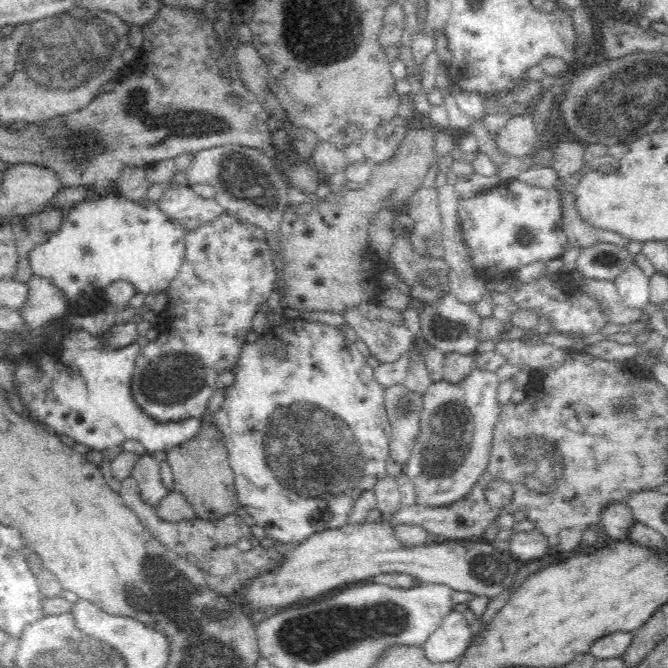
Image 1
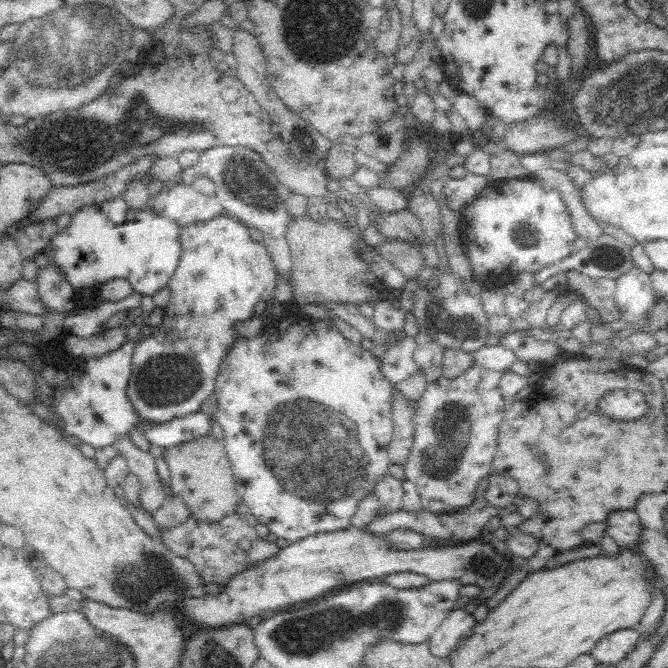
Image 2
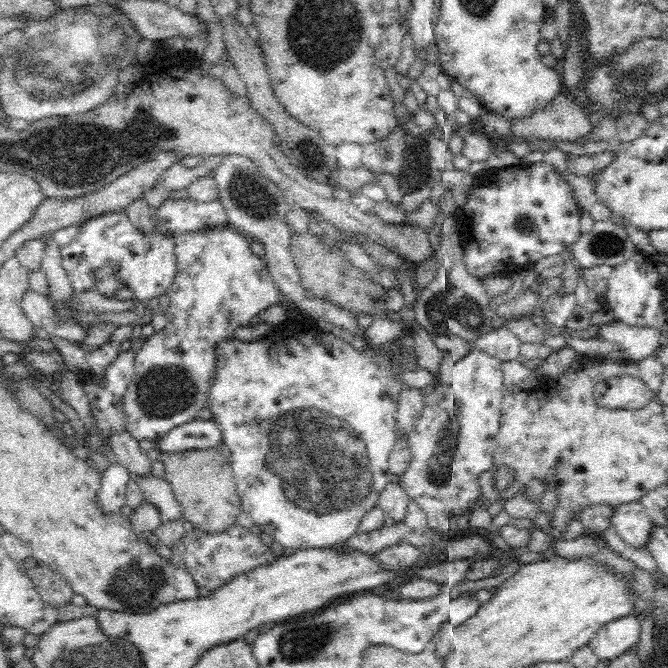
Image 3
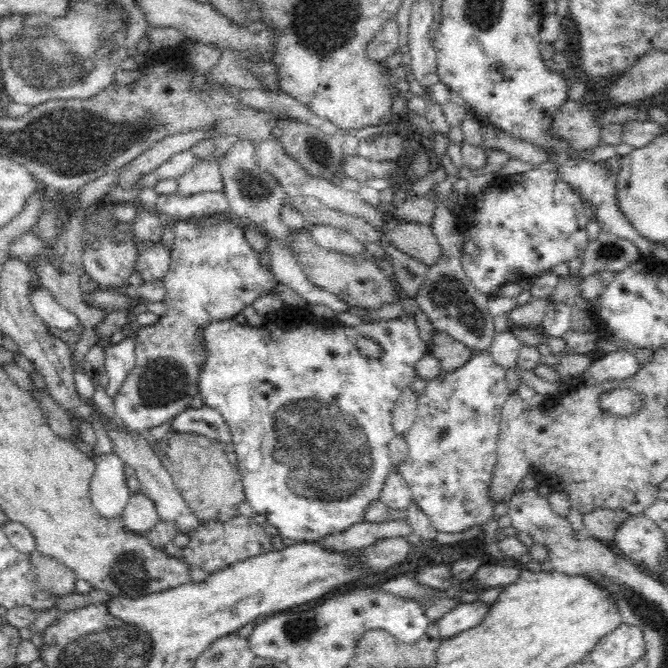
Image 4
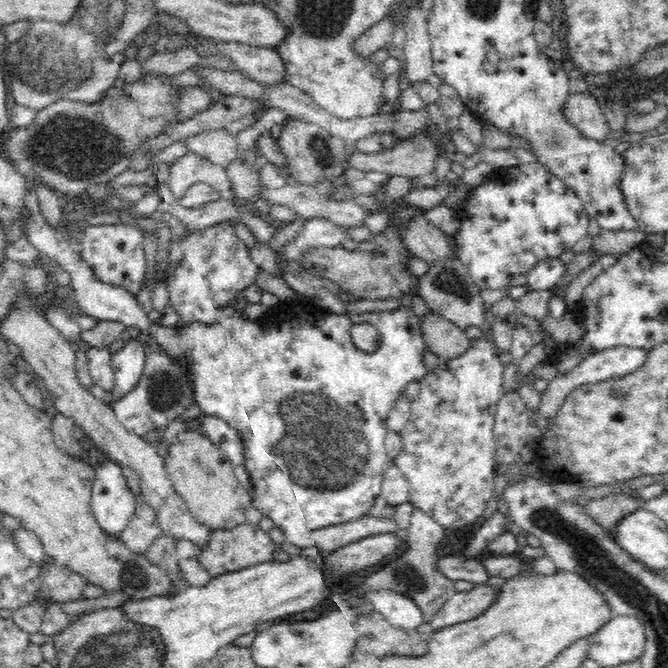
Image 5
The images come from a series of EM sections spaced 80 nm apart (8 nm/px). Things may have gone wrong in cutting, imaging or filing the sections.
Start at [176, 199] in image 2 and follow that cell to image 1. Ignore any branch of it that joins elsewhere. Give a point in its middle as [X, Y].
[183, 203]

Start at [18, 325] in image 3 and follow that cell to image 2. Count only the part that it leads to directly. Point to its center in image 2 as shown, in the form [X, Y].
[2, 265]

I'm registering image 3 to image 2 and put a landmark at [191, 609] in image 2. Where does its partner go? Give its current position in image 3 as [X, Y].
[192, 619]

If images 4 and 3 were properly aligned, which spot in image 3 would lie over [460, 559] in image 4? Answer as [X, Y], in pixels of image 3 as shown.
[459, 549]

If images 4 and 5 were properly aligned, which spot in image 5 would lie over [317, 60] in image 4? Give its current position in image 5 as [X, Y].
[314, 52]

